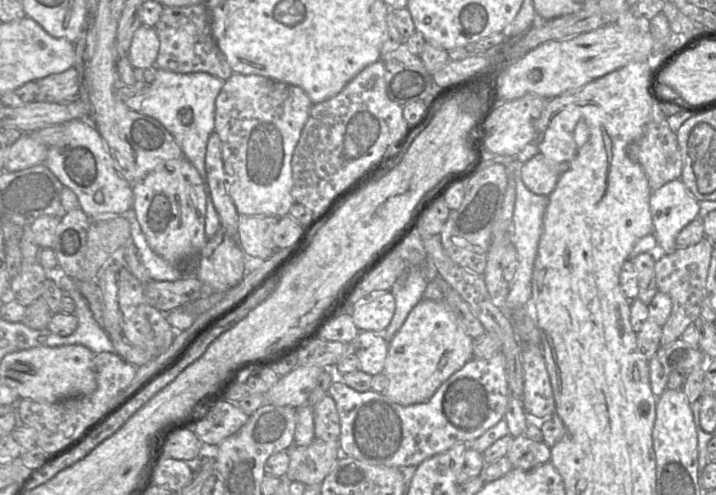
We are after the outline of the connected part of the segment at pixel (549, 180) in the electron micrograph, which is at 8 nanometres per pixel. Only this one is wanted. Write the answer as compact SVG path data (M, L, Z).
M537 153L522 164L521 179L525 186L534 194L547 196L553 192L558 181L558 165Z

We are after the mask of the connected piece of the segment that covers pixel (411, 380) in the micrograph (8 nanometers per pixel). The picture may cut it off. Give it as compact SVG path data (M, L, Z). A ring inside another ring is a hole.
M422 299L410 312L400 330L389 343L383 374L388 386L382 394L402 406L428 401L451 375L473 359L473 338L461 327L454 314L443 302Z

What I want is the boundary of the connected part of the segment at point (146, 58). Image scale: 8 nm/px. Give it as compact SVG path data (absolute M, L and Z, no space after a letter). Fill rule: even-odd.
M141 25L132 37L128 59L134 68L146 69L155 66L160 47L154 27Z

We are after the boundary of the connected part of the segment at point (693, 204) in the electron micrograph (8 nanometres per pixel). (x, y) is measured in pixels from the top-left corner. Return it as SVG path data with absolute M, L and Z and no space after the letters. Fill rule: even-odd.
M681 179L667 182L659 189L651 193L650 212L652 215L654 233L658 243L658 254L669 254L677 248L676 238L681 230L698 218L700 202L687 190Z

